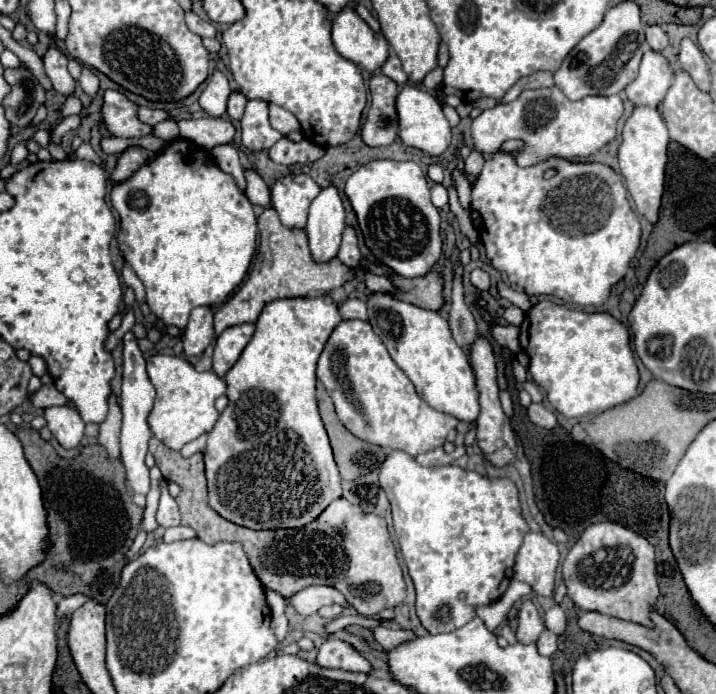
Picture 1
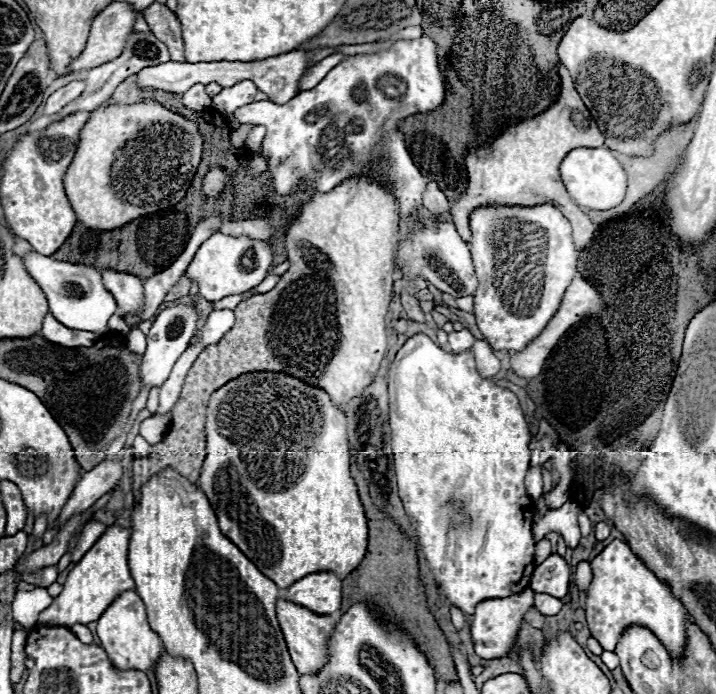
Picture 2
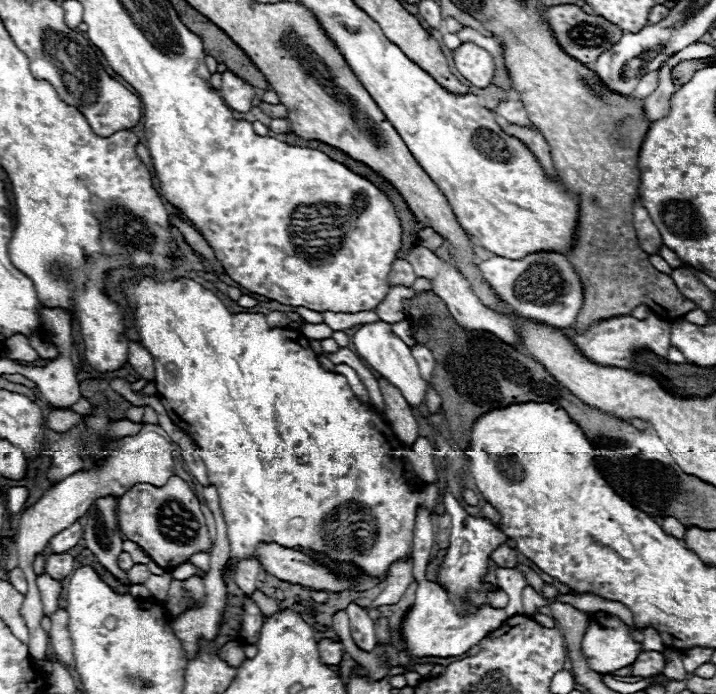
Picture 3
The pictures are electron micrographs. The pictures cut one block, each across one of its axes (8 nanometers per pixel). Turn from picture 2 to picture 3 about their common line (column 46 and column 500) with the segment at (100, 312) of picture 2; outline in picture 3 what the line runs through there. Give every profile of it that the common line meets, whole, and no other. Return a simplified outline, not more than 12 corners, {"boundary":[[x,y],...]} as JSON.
{"boundary":[[492,256],[482,278],[520,318],[574,326],[582,286],[566,256]]}

